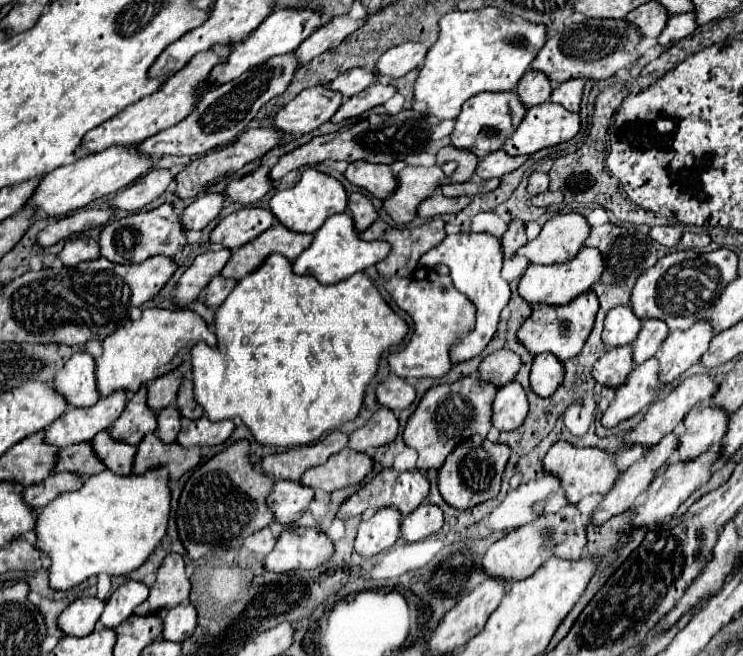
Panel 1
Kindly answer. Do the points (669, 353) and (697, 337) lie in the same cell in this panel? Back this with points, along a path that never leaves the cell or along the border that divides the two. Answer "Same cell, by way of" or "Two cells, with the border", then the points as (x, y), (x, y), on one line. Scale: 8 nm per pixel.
Same cell, by way of (674, 347)

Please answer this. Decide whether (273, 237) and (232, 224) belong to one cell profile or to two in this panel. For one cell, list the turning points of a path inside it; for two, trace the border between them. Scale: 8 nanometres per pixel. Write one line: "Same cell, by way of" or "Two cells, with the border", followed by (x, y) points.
Two cells, with the border (232, 252), (259, 237), (269, 227), (276, 225), (276, 222)

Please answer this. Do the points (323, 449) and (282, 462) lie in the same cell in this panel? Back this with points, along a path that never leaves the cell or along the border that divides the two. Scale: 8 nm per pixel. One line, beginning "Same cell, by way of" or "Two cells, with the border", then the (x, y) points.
Same cell, by way of (302, 453)

